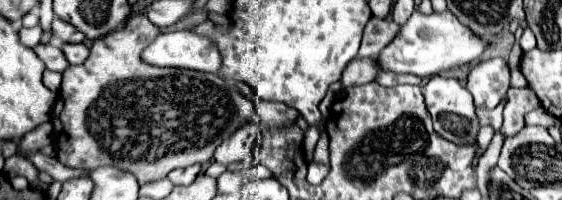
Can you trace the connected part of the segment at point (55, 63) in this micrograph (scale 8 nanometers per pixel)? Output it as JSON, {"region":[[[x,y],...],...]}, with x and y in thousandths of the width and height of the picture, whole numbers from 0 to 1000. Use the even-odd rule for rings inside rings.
{"region":[[[68,220],[68,230],[60,230],[60,260],[85,330],[85,350],[114,360],[121,340],[121,310],[117,310],[110,250],[93,220]]]}

